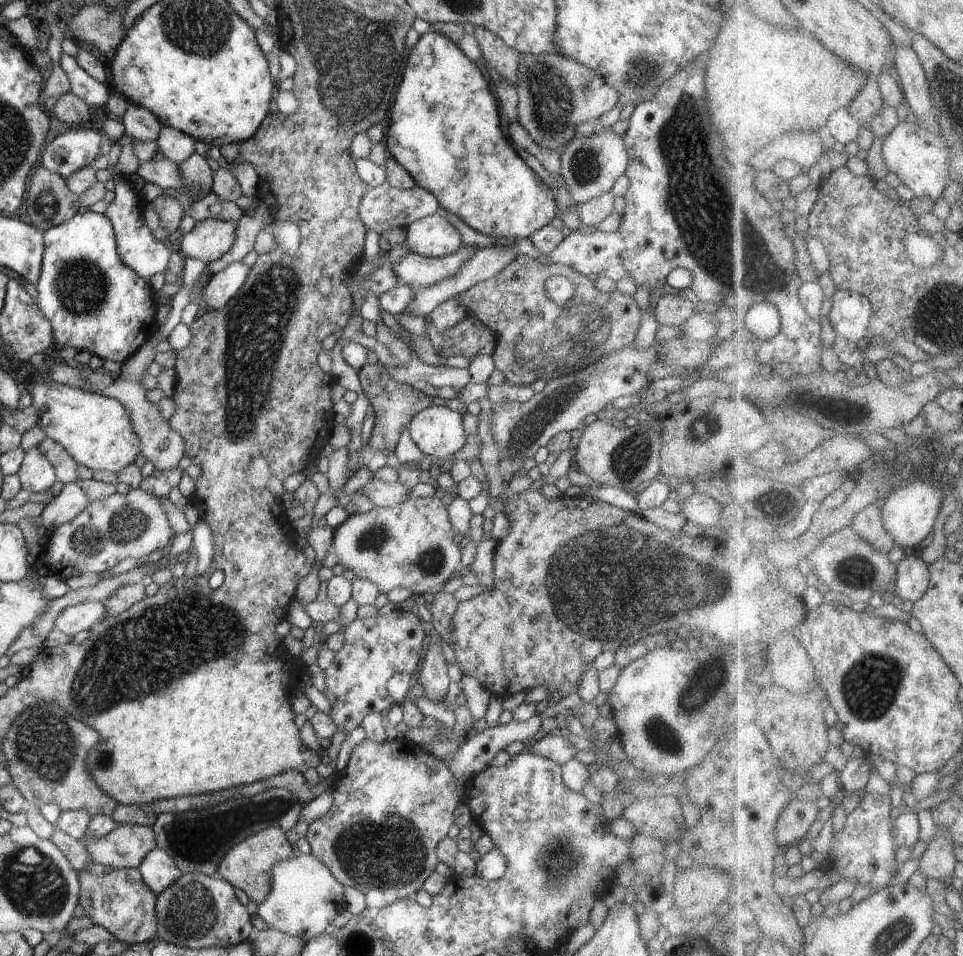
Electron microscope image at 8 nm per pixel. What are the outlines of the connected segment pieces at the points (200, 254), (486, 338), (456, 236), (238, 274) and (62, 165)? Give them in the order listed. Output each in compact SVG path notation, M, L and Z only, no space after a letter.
M208 218L197 222L195 227L178 240L183 258L213 263L222 258L234 246L236 220Z
M467 316L452 328L446 328L442 336L442 356L446 357L464 356L472 360L476 356L492 355L496 348L496 339L492 331L472 316Z
M439 212L409 224L404 244L410 253L432 258L451 255L463 245L460 232Z
M242 261L233 262L220 272L211 275L203 292L203 300L208 310L222 308L246 282L251 268Z
M88 124L74 127L54 138L42 150L42 166L62 178L90 164L104 153L102 133Z

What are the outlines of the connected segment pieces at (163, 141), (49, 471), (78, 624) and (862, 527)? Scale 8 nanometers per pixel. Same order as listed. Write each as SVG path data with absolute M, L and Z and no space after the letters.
M161 126L158 138L155 140L162 156L174 164L186 162L196 152L196 142L197 140L191 136L167 126Z
M37 447L25 451L17 475L22 488L30 493L44 492L57 481L54 466Z
M104 601L72 605L58 614L54 629L73 637L82 630L90 630L90 626L94 626L96 620L102 620L105 617Z
M882 504L868 506L856 515L852 528L870 544L874 544L878 550L890 554L897 545L894 536L888 534L888 528L884 524L884 511Z

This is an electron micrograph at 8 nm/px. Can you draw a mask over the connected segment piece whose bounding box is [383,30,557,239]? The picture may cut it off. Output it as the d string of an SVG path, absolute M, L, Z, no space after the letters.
M430 30L407 53L403 79L385 121L383 142L387 155L404 167L415 184L434 194L441 211L456 214L470 228L486 236L529 239L552 222L557 200L555 192L524 163L504 136L498 104L478 66L455 43Z

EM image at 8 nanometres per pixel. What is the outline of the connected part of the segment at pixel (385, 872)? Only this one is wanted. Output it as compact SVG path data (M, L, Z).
M400 738L389 740L382 744L368 739L362 740L353 748L345 768L339 772L338 778L331 784L329 792L333 797L332 807L322 818L308 824L306 839L310 844L312 856L316 856L320 862L324 862L328 866L328 870L332 872L332 876L340 884L344 884L345 887L356 888L356 890L360 890L364 894L370 892L370 888L378 888L380 892L382 890L386 892L386 890L392 888L392 890L396 890L396 898L394 900L414 897L415 893L423 888L422 884L435 871L436 864L439 862L436 856L436 846L438 846L441 840L448 837L448 830L454 824L454 810L465 800L465 794L462 794L460 788L456 786L455 776L450 772L450 769L444 764L442 759L436 758L430 752L426 752L421 745L415 745L411 741L406 742Z

